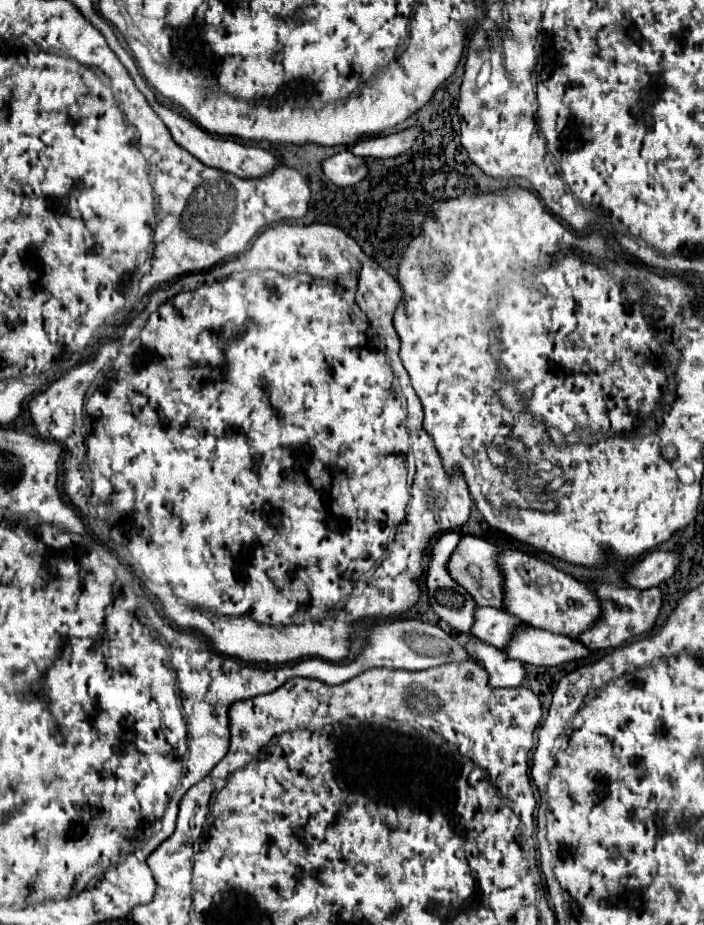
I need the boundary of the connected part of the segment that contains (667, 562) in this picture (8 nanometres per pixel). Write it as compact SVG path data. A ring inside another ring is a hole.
M654 550L646 554L638 564L634 564L626 574L626 582L634 588L652 588L660 586L668 578L674 576L676 568L680 564L680 552L660 552Z

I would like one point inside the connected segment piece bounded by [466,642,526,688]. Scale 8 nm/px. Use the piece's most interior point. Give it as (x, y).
(504, 672)

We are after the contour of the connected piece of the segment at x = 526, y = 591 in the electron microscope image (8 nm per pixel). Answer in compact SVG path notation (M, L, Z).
M502 548L498 562L500 570L504 572L504 610L518 616L526 624L552 634L576 638L584 630L590 630L596 618L600 618L602 606L598 594L584 582L578 582L572 576L556 570L550 562L514 548Z

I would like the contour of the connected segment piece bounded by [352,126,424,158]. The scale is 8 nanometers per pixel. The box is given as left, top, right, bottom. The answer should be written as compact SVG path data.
M414 126L408 130L396 132L396 134L364 138L364 140L356 142L352 152L360 158L392 158L402 152L408 152L416 144L420 134L424 134L424 130L420 126Z

